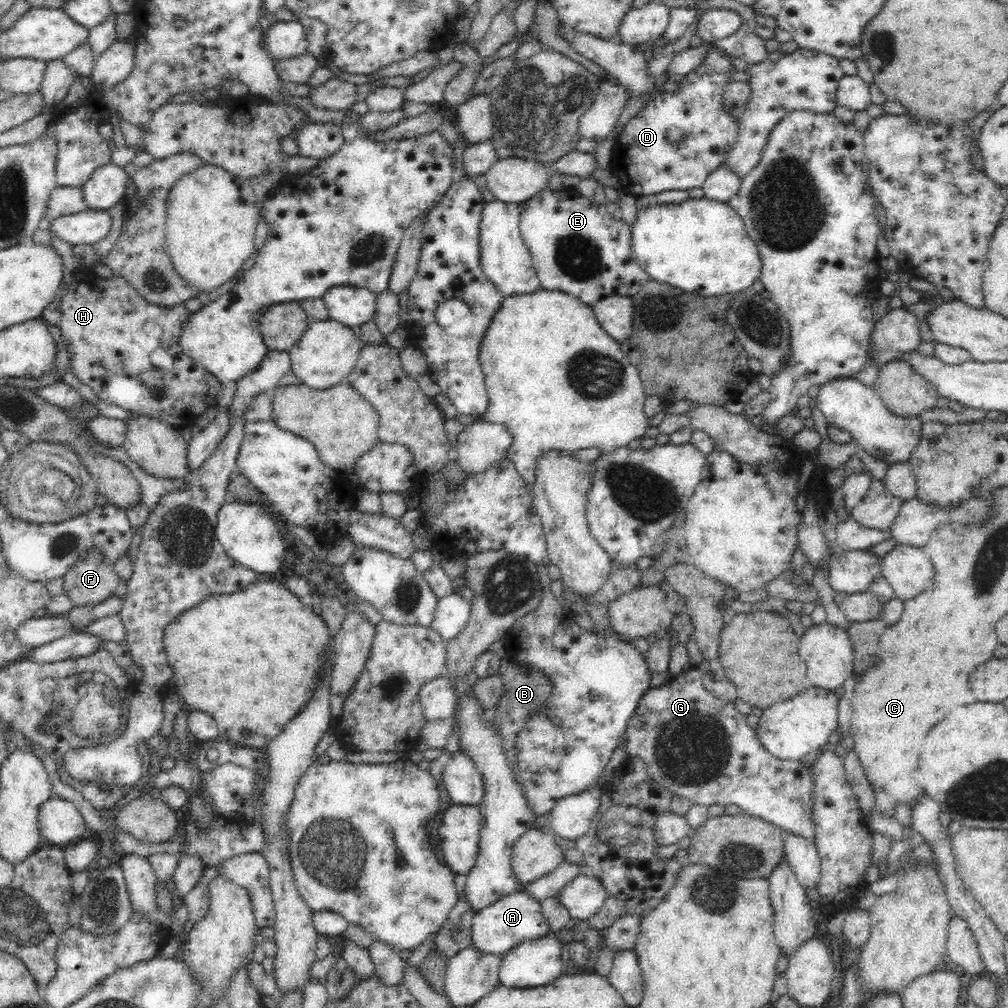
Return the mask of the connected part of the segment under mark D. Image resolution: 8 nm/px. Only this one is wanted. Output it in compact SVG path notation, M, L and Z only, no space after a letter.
M712 44L704 58L698 68L683 76L684 80L678 83L678 90L658 91L650 102L645 102L637 114L620 127L613 146L610 168L618 177L620 186L635 198L640 195L660 194L666 190L702 187L709 174L725 164L728 152L732 150L734 142L738 142L738 121L723 105L725 86L734 82L731 81L731 75L736 72L732 62L734 56Z

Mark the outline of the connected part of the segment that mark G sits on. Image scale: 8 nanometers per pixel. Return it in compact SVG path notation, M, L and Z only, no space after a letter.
M696 666L673 675L668 684L648 689L634 709L625 734L627 754L642 759L647 765L647 773L673 795L702 806L736 804L742 812L770 822L786 834L804 837L816 845L810 767L803 761L786 762L771 756L760 745L754 729L746 723L746 716L734 707L734 703L724 702L706 690L701 670Z

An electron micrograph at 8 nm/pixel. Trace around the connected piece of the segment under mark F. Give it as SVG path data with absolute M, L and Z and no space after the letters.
M92 547L86 556L66 570L63 592L75 606L102 602L115 592L119 578L120 575L116 574L113 565L106 563L102 551Z

